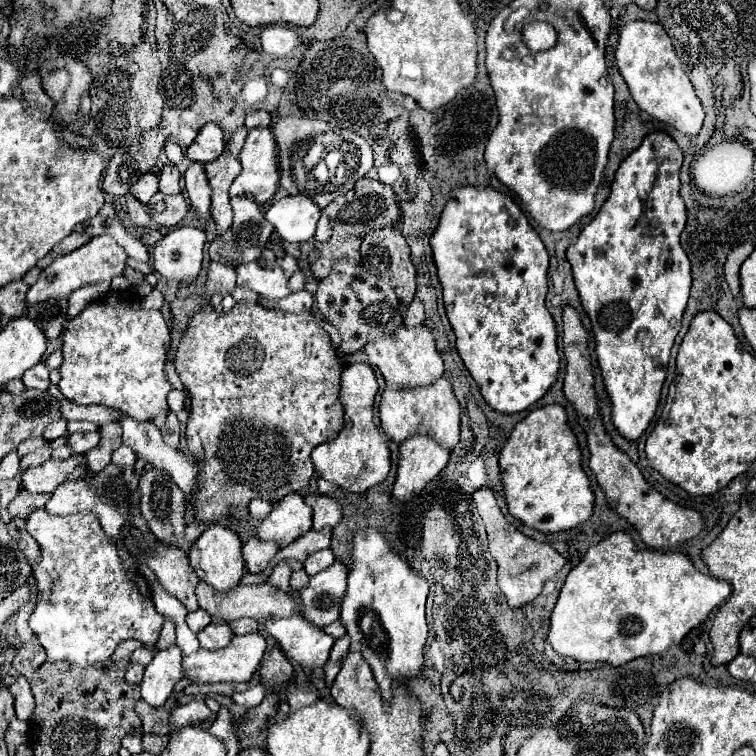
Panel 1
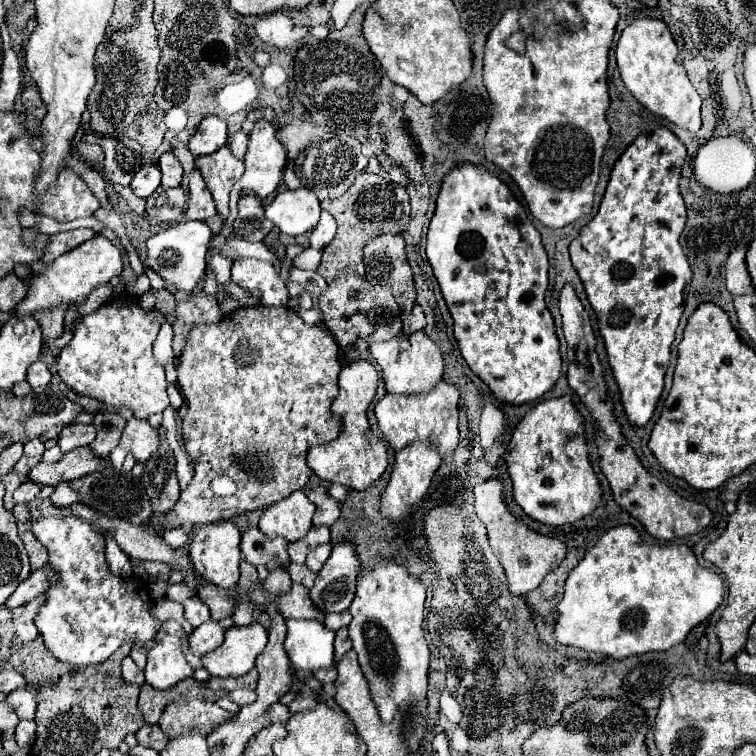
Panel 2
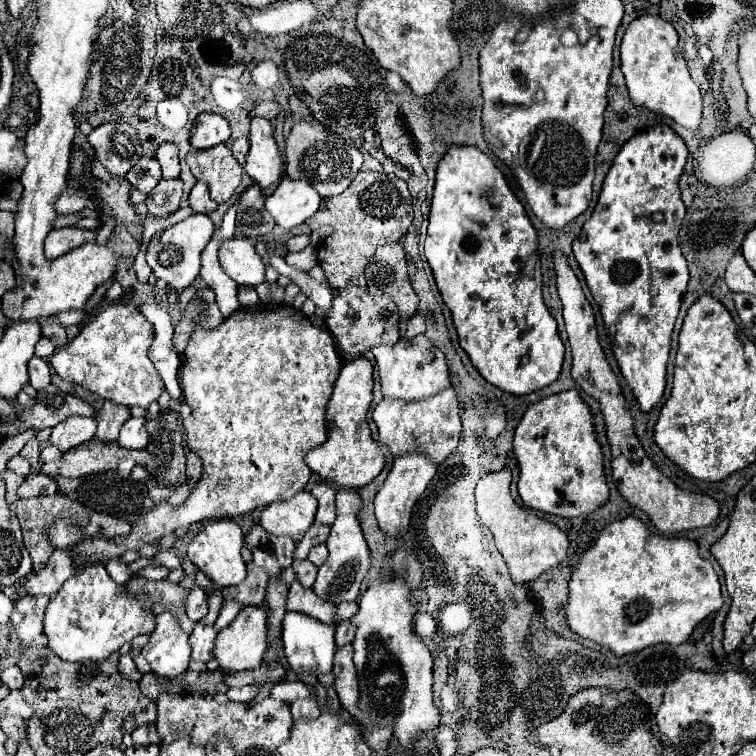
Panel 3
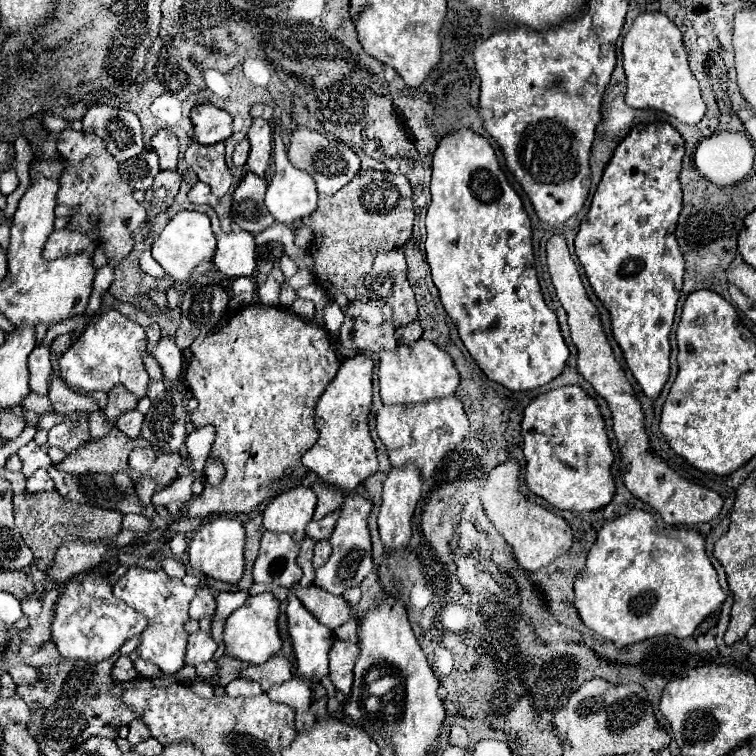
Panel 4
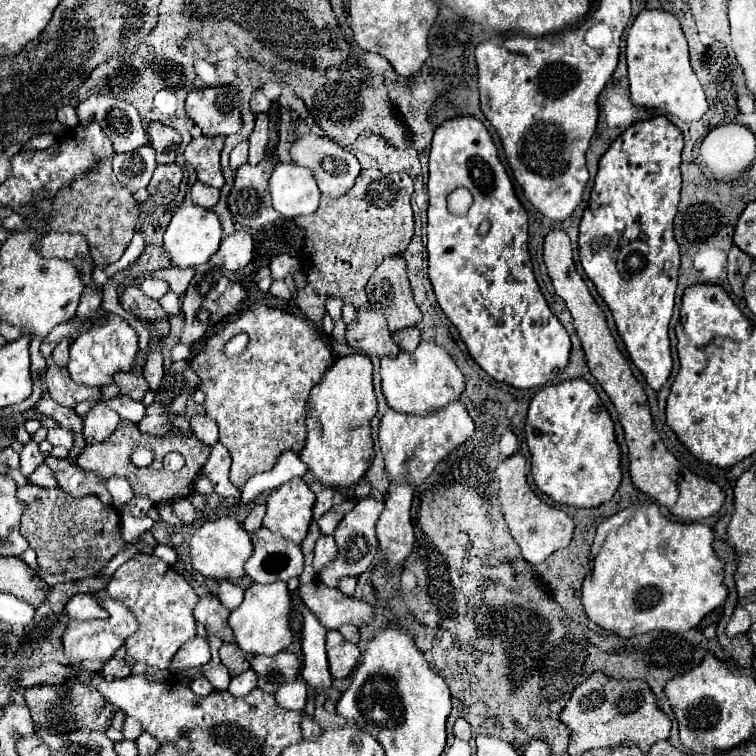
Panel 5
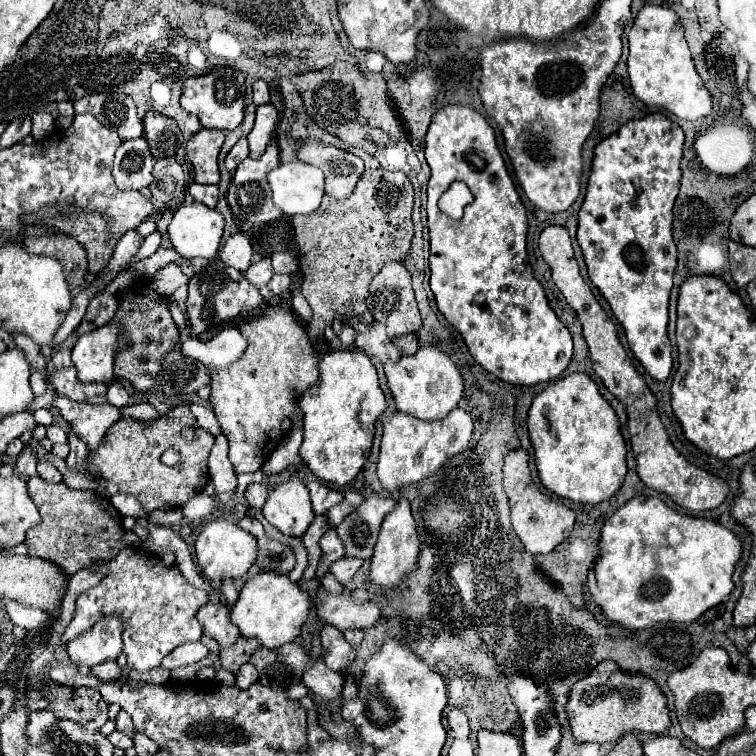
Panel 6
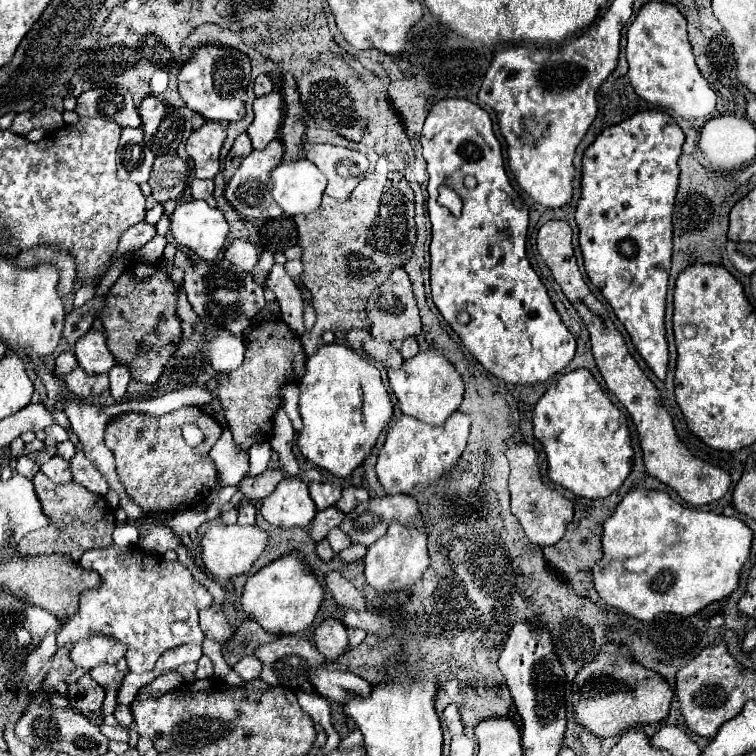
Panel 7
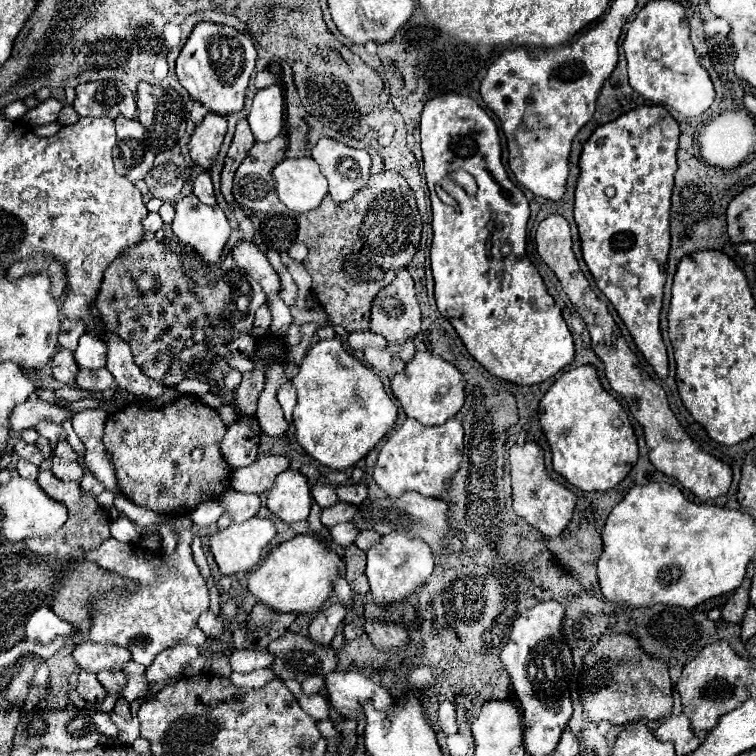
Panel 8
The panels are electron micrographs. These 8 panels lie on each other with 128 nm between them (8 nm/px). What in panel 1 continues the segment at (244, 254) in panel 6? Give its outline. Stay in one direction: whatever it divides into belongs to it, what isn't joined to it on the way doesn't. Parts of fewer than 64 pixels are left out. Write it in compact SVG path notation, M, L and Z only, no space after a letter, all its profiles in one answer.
M260 258L236 268L236 284L254 290L266 300L280 300L290 292L304 290L304 272L296 272L288 282L278 264L270 264L268 260Z

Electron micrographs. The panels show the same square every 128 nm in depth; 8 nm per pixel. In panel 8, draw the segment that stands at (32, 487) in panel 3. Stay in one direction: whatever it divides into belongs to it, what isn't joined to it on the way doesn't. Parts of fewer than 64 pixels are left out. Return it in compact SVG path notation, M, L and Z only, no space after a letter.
M54 458L50 468L52 468L52 472L54 472L60 480L74 480L74 482L80 482L82 476L84 476L84 466L78 464L78 462L66 462L66 460Z

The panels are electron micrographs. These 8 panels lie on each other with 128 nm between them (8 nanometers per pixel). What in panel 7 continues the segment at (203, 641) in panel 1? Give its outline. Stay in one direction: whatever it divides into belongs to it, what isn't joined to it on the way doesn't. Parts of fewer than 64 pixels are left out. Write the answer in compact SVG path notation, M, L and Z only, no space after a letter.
M182 644L182 646L176 646L176 648L164 652L164 656L158 658L158 662L154 666L154 672L158 672L158 674L172 672L172 670L176 670L182 664L198 662L200 656L202 656L202 646L200 644Z

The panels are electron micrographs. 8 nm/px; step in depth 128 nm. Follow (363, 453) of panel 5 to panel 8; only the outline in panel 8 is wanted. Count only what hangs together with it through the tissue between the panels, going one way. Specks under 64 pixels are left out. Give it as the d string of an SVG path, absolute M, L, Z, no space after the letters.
M338 338L320 340L314 346L310 346L310 350L306 352L300 364L300 372L290 380L290 386L296 388L296 396L298 396L298 402L292 412L292 424L296 428L298 444L324 466L330 466L336 470L354 466L396 424L398 408L394 406L390 396L384 392L380 378L362 362L358 362L354 356L350 356Z

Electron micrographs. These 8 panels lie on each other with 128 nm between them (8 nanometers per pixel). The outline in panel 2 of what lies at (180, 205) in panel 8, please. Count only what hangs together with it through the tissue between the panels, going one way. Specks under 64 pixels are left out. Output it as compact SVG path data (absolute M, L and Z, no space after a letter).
M190 220L190 222L182 222L176 226L170 226L162 232L158 232L156 236L148 238L146 242L146 266L152 268L168 286L182 290L182 292L192 292L194 286L198 284L198 280L204 278L206 274L206 250L208 250L208 242L212 238L212 232L208 228L206 222L202 220Z

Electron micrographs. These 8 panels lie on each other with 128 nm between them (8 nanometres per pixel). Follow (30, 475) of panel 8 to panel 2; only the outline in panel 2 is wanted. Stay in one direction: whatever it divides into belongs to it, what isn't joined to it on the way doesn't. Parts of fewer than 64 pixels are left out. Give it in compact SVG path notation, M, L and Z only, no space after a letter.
M32 438L24 444L24 456L32 458L32 456L40 456L44 452L44 444L40 438Z

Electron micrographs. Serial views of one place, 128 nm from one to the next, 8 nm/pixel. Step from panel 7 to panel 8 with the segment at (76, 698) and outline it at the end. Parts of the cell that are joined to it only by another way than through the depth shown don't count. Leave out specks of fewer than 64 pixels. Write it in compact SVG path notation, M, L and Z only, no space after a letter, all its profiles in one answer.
M80 672L78 676L78 686L76 686L76 692L80 694L80 698L88 700L88 702L102 702L106 696L106 690L102 688L102 684L98 682L96 674L92 672Z

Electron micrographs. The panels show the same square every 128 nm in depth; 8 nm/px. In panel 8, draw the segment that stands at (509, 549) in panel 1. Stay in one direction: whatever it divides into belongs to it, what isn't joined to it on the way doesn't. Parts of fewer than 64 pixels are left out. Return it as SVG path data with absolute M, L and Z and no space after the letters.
M526 442L522 446L510 448L510 464L512 464L512 496L514 496L514 512L522 516L532 528L536 528L542 536L554 538L560 536L562 530L572 520L572 512L576 506L576 496L562 484L554 482L544 466L544 450L536 442Z

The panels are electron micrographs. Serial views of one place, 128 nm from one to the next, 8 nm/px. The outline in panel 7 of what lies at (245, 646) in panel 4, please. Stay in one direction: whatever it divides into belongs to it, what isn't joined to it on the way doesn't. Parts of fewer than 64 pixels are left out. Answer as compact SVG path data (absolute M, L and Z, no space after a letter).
M292 550L290 554L272 560L246 580L242 592L242 610L250 618L258 620L266 632L284 636L306 630L312 624L322 600L324 590L316 580L316 574L306 564L302 552Z

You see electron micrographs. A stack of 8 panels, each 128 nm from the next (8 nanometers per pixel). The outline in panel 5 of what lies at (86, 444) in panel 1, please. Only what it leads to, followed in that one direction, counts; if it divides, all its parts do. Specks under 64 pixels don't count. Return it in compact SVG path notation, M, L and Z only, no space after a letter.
M50 428L48 430L48 438L46 438L52 446L64 446L64 448L72 448L74 444L74 438L72 438L72 432L66 430L66 428Z

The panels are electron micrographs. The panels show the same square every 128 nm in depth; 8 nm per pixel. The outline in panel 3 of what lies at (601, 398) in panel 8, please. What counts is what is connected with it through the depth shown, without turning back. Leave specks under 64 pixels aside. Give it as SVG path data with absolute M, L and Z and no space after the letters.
M578 390L558 392L532 404L516 428L514 454L520 464L518 492L526 506L574 518L590 514L608 502L602 446L596 440L590 408Z

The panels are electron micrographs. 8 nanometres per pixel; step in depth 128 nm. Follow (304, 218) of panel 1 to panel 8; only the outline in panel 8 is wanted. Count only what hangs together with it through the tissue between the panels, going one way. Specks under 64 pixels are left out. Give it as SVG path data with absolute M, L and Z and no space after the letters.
M310 156L286 158L272 174L280 202L296 214L314 210L328 194L328 182Z

